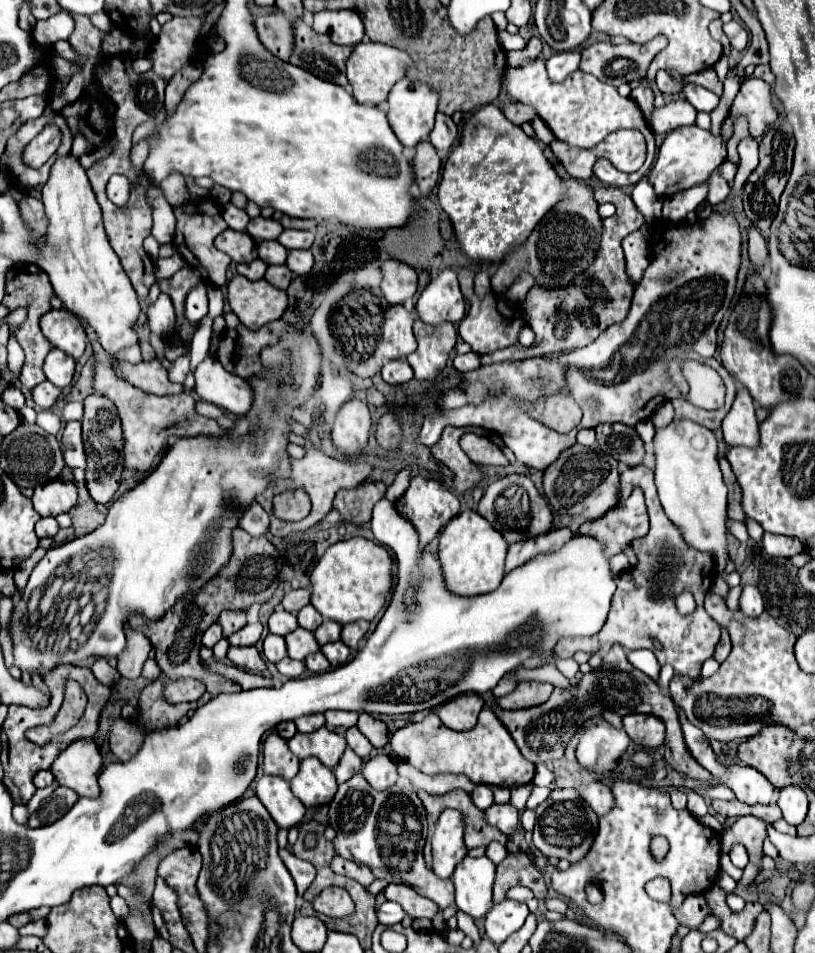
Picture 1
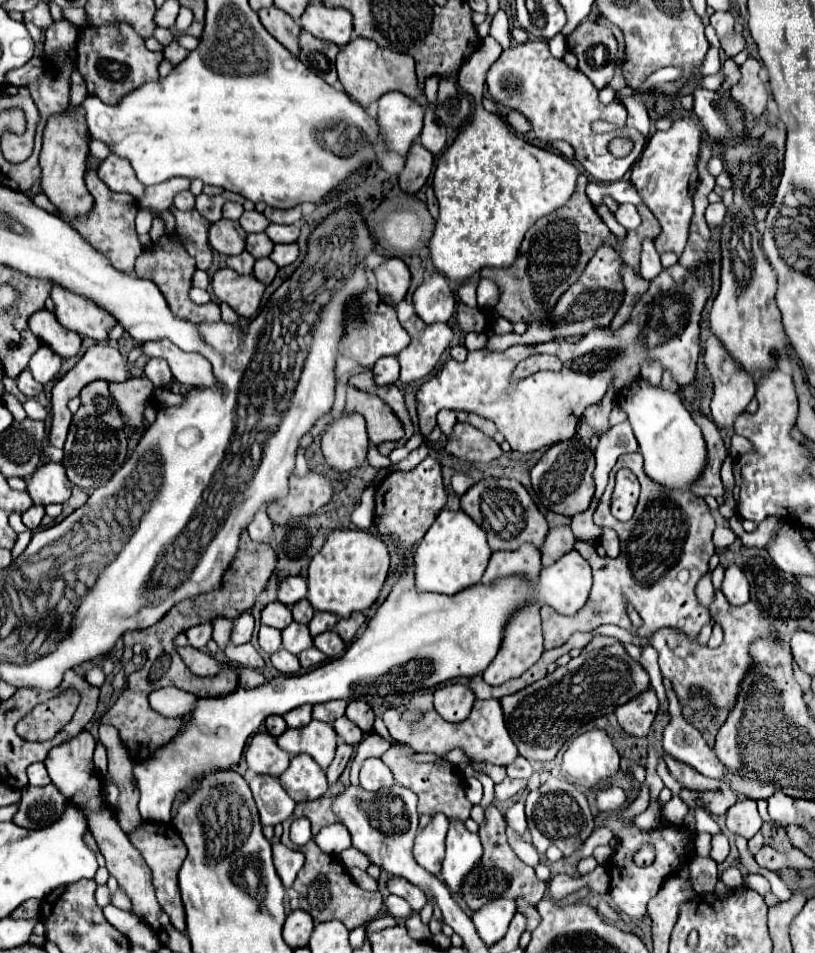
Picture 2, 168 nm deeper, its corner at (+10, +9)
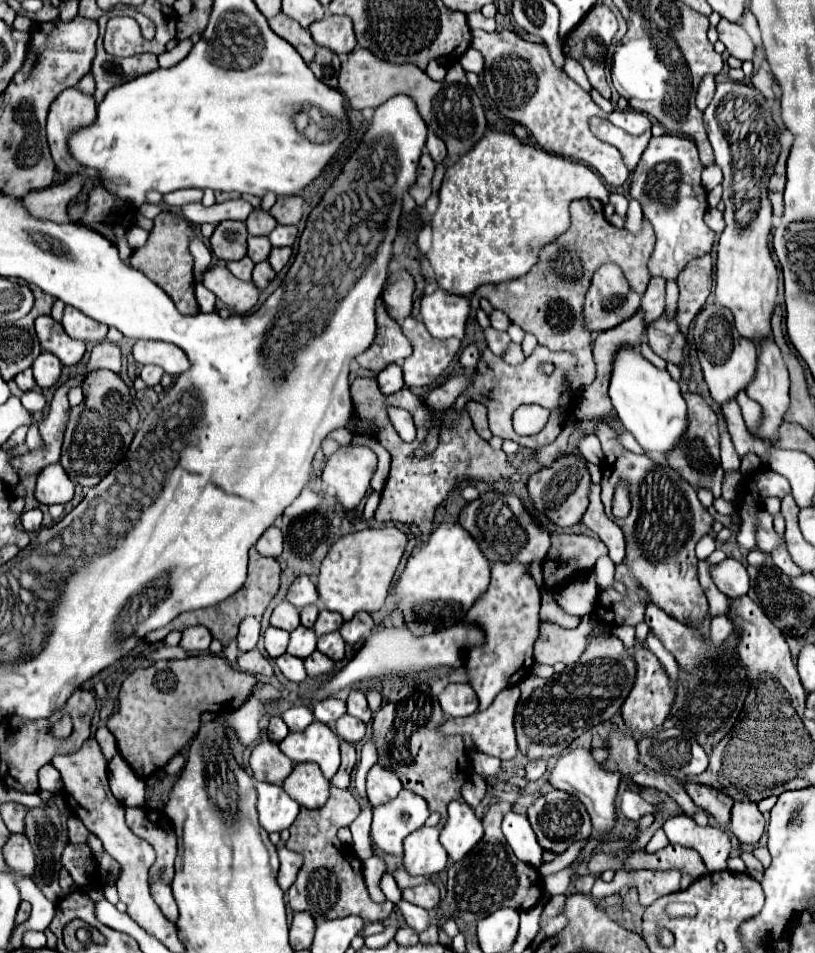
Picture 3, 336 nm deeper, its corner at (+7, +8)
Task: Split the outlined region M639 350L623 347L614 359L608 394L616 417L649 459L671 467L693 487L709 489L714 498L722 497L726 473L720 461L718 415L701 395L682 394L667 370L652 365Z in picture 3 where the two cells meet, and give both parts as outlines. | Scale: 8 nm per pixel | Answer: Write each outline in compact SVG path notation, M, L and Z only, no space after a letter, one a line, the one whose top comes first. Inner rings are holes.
M623 347L614 359L608 394L614 413L632 433L642 452L658 465L668 466L669 453L684 439L688 430L688 409L678 382L641 356L639 348Z
M695 393L683 394L688 409L689 426L684 439L677 444L667 458L668 467L677 471L685 482L693 487L709 489L714 498L722 497L722 486L726 477L720 461L720 426L718 415L711 405Z

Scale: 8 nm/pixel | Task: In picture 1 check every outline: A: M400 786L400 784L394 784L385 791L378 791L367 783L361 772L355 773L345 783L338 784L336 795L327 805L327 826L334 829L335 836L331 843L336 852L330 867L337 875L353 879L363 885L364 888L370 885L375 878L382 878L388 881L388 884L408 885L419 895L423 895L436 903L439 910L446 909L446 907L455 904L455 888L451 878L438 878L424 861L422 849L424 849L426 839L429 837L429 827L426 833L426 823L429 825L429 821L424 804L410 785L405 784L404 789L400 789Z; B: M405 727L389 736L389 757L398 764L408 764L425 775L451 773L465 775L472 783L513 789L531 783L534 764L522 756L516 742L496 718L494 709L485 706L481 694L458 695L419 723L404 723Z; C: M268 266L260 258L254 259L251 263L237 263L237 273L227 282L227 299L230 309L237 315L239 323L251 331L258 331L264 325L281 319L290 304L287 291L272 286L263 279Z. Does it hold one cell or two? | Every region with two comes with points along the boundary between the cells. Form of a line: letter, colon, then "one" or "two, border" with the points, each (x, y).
A: two, border (336, 856), (342, 856), (367, 866), (375, 877)
B: two, border (484, 705), (477, 716), (475, 724), (463, 731), (446, 726), (437, 717), (436, 711)
C: two, border (236, 273), (242, 274), (250, 280), (262, 279)

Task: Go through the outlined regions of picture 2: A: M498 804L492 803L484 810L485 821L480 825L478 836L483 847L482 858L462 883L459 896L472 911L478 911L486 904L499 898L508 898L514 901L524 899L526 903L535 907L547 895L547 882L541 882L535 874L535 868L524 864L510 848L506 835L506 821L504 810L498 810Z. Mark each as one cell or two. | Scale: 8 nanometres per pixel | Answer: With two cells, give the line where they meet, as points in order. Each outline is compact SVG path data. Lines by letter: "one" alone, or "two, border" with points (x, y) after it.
A: one

